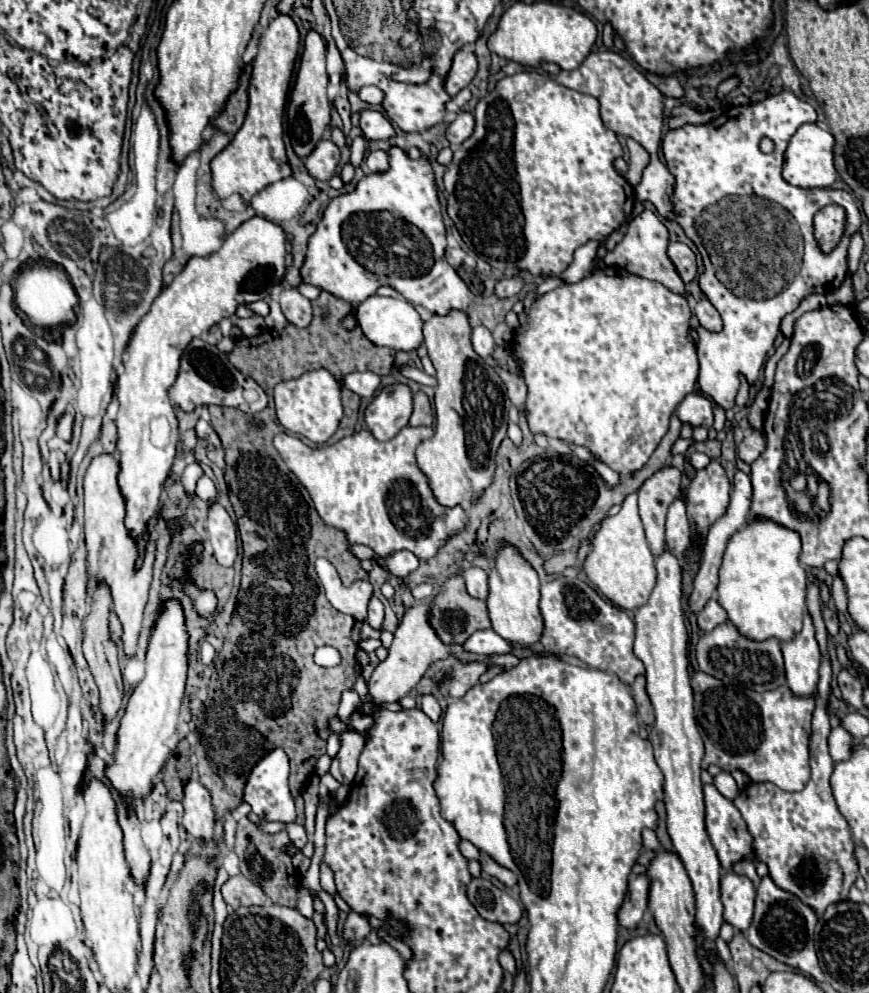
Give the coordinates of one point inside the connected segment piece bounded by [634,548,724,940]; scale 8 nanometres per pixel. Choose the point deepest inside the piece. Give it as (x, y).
(661, 642)

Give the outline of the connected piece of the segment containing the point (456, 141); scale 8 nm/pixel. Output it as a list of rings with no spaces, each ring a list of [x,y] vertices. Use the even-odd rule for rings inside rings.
[[[460,112],[456,116],[456,120],[448,126],[446,130],[446,138],[450,142],[452,148],[460,146],[466,138],[470,138],[474,132],[474,116],[470,112]]]

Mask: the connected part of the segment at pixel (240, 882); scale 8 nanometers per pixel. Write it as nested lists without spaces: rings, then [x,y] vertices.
[[[242,874],[224,882],[222,896],[232,910],[238,910],[240,906],[264,906],[268,902],[268,896],[254,882],[242,878]]]

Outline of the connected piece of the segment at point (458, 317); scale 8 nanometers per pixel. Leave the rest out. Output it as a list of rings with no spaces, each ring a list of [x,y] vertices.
[[[450,310],[446,316],[432,314],[430,320],[424,322],[424,344],[436,368],[436,380],[438,380],[436,396],[434,396],[436,430],[432,438],[424,440],[418,446],[416,460],[422,472],[428,476],[428,484],[442,506],[456,506],[456,504],[462,504],[464,500],[470,502],[478,498],[480,492],[492,482],[496,450],[502,438],[506,436],[508,410],[512,406],[510,398],[506,396],[506,384],[496,374],[496,370],[492,370],[492,366],[474,352],[470,334],[472,334],[472,328],[470,328],[468,316],[462,310]]]

